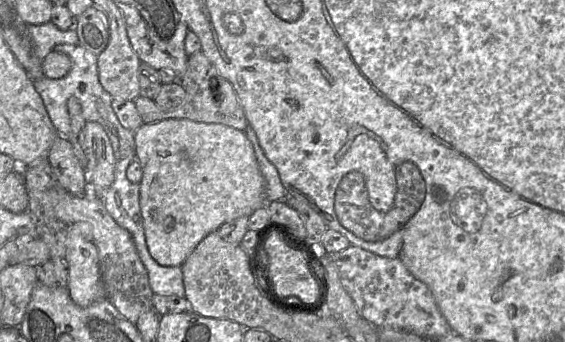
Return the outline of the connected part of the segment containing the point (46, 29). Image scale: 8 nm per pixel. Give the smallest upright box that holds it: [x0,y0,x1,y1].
[29,22,79,60]

